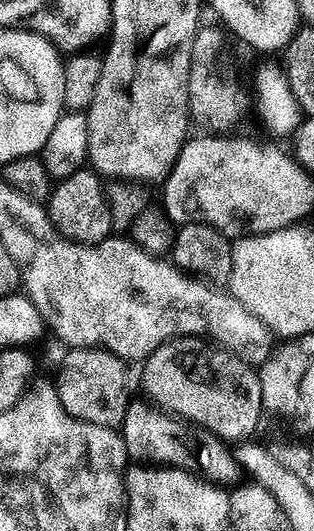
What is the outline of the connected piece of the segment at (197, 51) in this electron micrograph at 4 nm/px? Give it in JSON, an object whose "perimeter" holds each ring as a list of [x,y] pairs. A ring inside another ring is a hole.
{"perimeter":[[[203,25],[194,33],[194,39],[190,45],[190,71],[188,72],[188,92],[190,93],[190,114],[195,119],[202,119],[211,124],[210,127],[216,132],[230,132],[234,125],[246,114],[246,109],[251,109],[252,98],[242,87],[242,82],[238,79],[238,74],[234,70],[229,70],[222,63],[222,34],[223,31],[217,25]]]}

